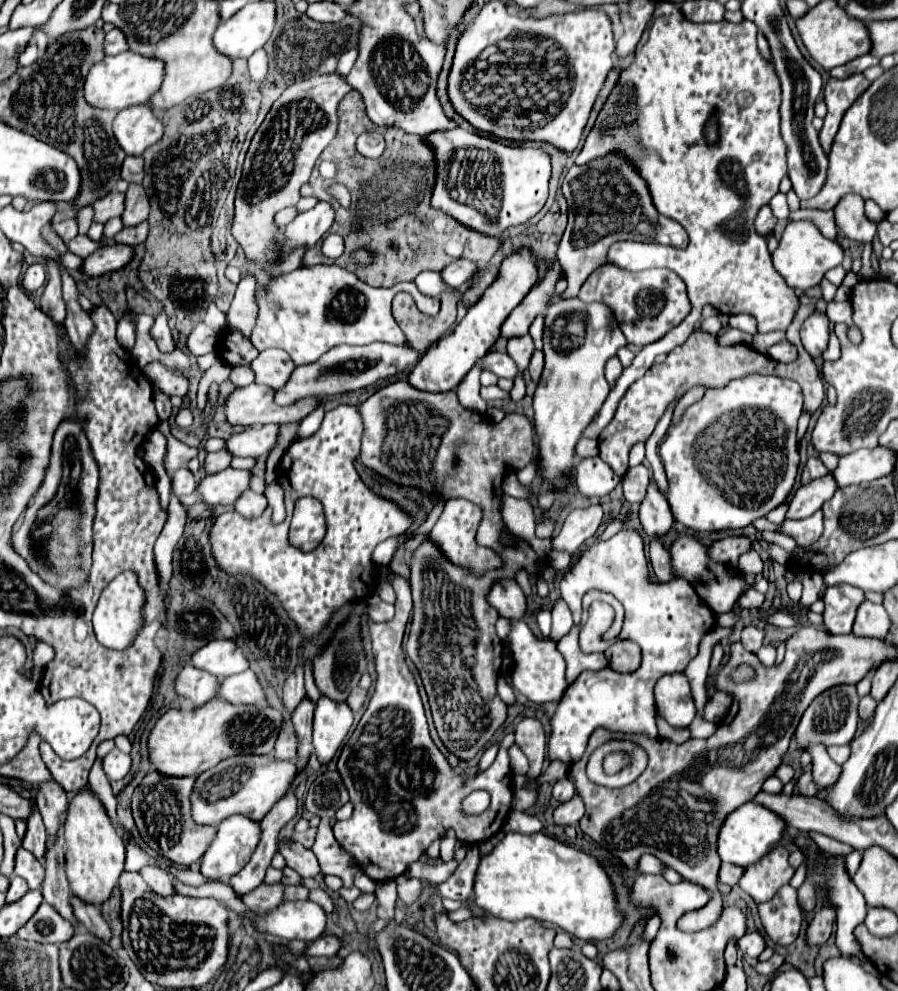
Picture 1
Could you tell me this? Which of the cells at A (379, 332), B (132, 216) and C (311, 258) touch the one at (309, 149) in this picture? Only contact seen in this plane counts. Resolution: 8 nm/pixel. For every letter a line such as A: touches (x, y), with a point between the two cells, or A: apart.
A: touches (290, 272)
B: apart
C: touches (303, 256)

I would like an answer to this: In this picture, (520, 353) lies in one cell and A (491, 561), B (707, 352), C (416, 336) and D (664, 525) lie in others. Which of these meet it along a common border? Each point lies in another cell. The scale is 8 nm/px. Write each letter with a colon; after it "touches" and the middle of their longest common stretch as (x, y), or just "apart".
A: apart
B: apart
C: apart
D: apart

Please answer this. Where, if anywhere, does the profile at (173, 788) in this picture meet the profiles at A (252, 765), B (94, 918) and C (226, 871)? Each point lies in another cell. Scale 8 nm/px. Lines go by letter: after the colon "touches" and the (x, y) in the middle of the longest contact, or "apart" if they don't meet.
A: touches (191, 809)
B: apart
C: touches (209, 844)

